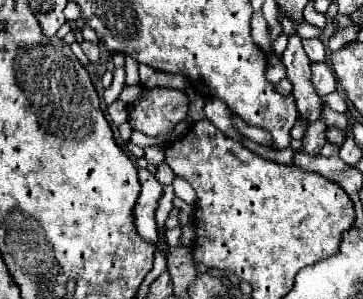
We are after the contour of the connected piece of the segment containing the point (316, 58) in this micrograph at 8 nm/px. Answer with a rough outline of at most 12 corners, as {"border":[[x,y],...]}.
{"border":[[303,39],[311,62],[325,62],[325,46],[320,39]]}

